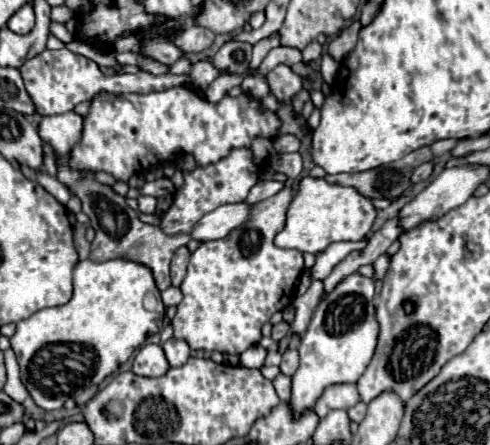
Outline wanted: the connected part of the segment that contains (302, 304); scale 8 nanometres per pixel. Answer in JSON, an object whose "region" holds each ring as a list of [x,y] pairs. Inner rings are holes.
{"region":[[[313,279],[310,287],[306,290],[306,294],[294,300],[296,318],[294,318],[294,322],[292,322],[292,330],[290,330],[290,332],[302,334],[302,332],[306,330],[306,326],[308,326],[308,322],[310,322],[310,316],[312,316],[312,310],[318,306],[322,294],[324,294],[322,280]]]}

